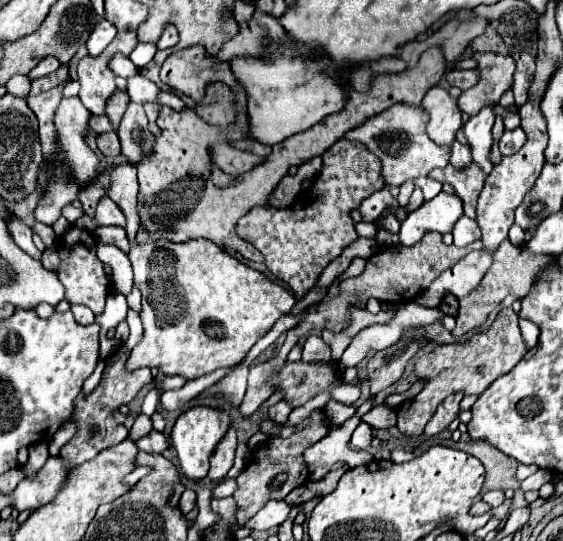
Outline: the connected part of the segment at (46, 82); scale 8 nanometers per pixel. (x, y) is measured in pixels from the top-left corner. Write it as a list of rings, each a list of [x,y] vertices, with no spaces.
[[[60,67],[58,73],[50,73],[50,77],[42,77],[42,79],[32,81],[30,95],[38,95],[38,93],[42,93],[42,91],[48,91],[48,89],[52,89],[56,83],[60,83],[62,79],[66,79],[66,69],[64,69],[64,67]]]

